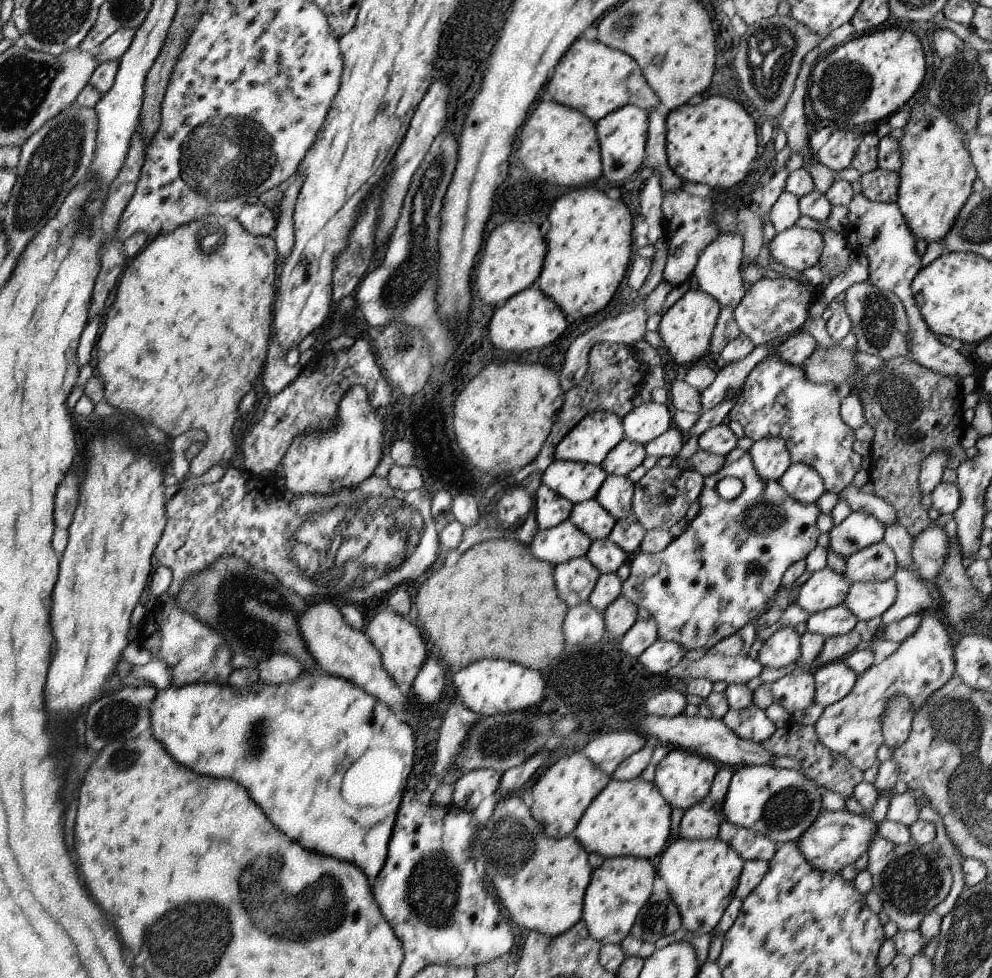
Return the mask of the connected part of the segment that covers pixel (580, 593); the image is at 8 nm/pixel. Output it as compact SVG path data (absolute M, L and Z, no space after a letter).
M587 557L574 558L554 567L558 594L569 608L588 603L590 593L601 572Z

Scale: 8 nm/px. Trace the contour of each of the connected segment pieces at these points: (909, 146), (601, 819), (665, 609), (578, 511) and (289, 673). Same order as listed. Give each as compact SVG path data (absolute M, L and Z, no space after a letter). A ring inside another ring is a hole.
M925 102L911 111L910 120L903 127L904 136L899 141L902 166L896 203L916 238L927 244L942 243L972 194L976 167L966 147L967 136L940 108Z
M641 776L626 782L611 778L586 808L572 834L586 852L596 852L605 859L627 856L651 860L662 853L672 839L672 811L653 782L645 781Z
M735 447L727 454L724 466L703 481L698 497L701 507L690 525L664 550L656 554L640 551L630 562L630 576L621 586L622 596L637 607L646 608L655 618L658 639L676 642L686 651L708 650L720 640L742 630L748 622L755 623L766 612L768 600L772 600L780 589L786 570L795 562L805 560L814 550L821 534L817 530L821 513L818 505L794 500L779 481L764 480L756 472L749 451ZM726 476L736 476L742 480L743 488L738 498L722 500L718 496L716 484ZM752 564L756 564L754 570L750 570Z
M594 498L573 505L569 519L592 541L605 539L617 521Z
M272 653L267 660L258 662L256 669L262 684L280 686L294 682L302 674L304 667L292 654Z

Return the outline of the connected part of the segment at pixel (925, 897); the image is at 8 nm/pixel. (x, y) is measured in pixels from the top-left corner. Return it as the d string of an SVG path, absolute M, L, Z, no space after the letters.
M880 835L870 842L867 855L866 869L873 878L873 892L880 897L890 922L895 922L899 931L918 931L923 917L930 914L950 892L952 872L948 859L939 854L934 843L897 845Z

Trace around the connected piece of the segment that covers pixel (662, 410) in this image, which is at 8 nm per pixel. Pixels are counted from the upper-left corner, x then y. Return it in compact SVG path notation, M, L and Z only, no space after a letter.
M651 400L632 408L622 422L625 438L645 446L673 426L673 415L665 404Z

